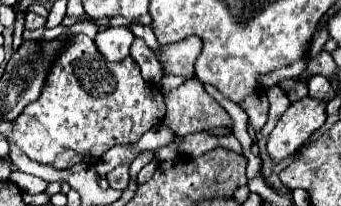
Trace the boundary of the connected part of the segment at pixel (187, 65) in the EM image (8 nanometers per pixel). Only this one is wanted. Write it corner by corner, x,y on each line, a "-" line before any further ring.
189,35
183,41
159,45
155,55
163,65
165,73
181,75
185,77
185,81
189,81
195,77
195,59
201,53
201,47
203,47
201,39
197,39
195,35

